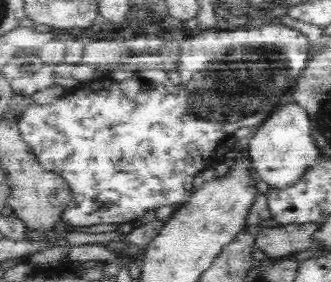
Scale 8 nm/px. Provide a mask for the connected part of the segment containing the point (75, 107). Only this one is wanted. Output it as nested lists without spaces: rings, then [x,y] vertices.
[[[258,21],[246,27],[230,28],[228,31],[207,29],[198,32],[198,37],[188,33],[182,39],[182,43],[178,43],[177,46],[181,53],[177,68],[181,77],[179,87],[168,80],[165,71],[138,68],[133,71],[132,77],[123,81],[100,77],[100,79],[95,78],[94,80],[79,82],[78,85],[60,98],[53,100],[50,104],[40,105],[29,102],[29,106],[16,123],[18,124],[19,133],[22,134],[22,141],[26,142],[36,161],[44,169],[60,174],[66,180],[72,192],[68,206],[62,212],[61,222],[74,226],[100,225],[100,223],[123,224],[138,220],[150,209],[158,210],[159,207],[164,207],[164,205],[185,204],[190,199],[190,195],[194,193],[194,177],[200,171],[208,169],[212,165],[212,159],[215,155],[214,150],[221,145],[222,141],[227,136],[233,135],[234,131],[238,131],[240,127],[249,127],[253,130],[260,126],[291,95],[298,75],[304,72],[307,61],[310,59],[309,42],[306,35],[284,24],[266,24],[258,23]]]

